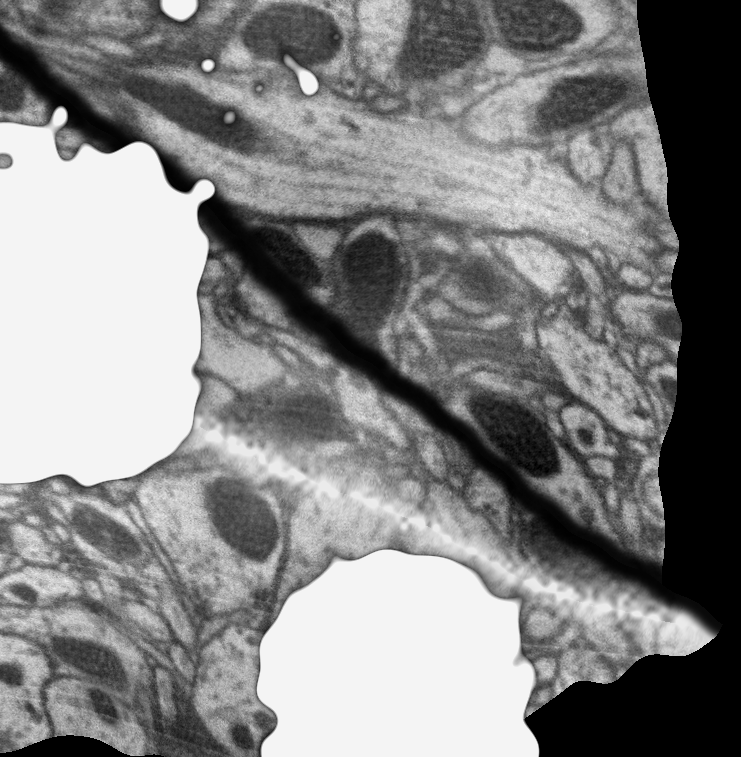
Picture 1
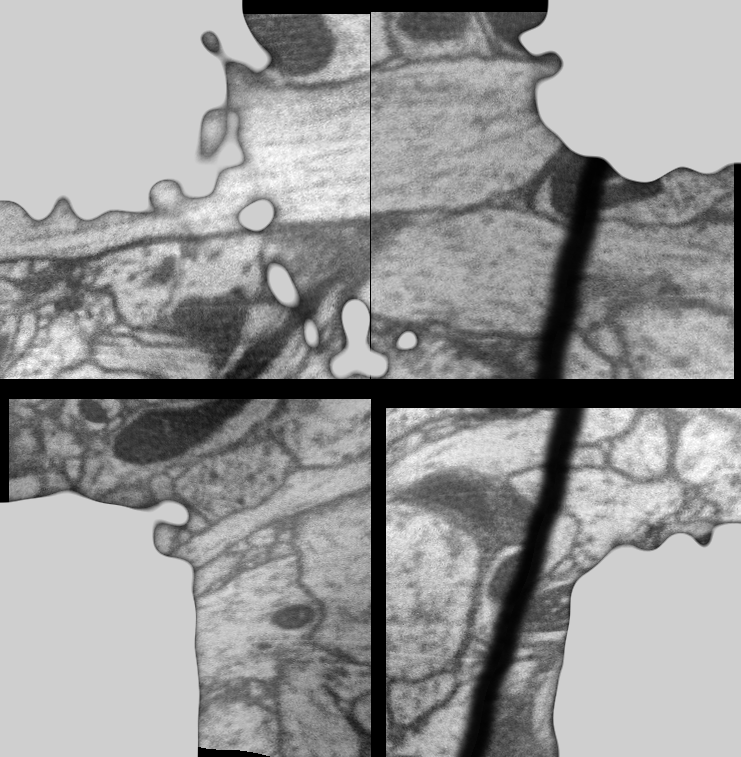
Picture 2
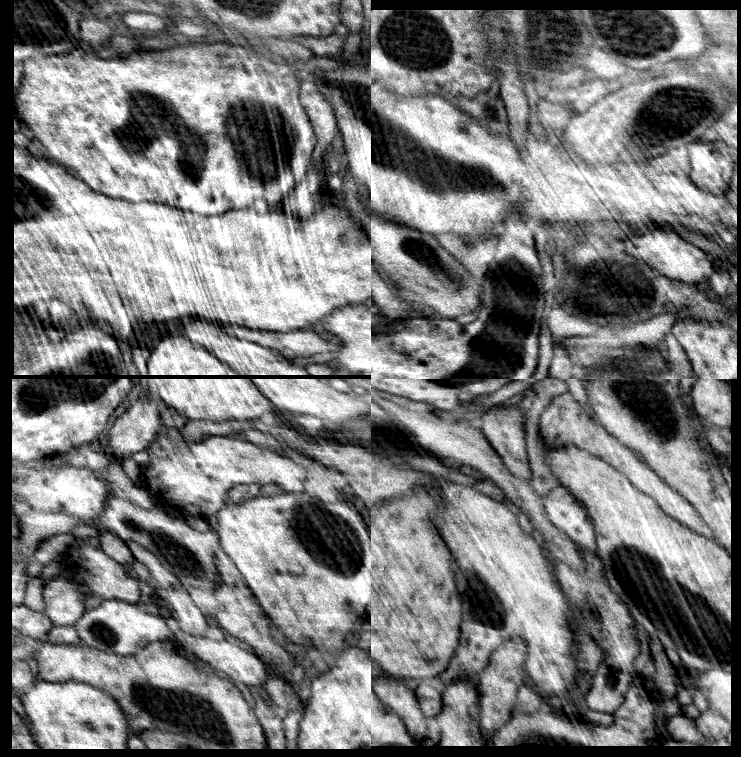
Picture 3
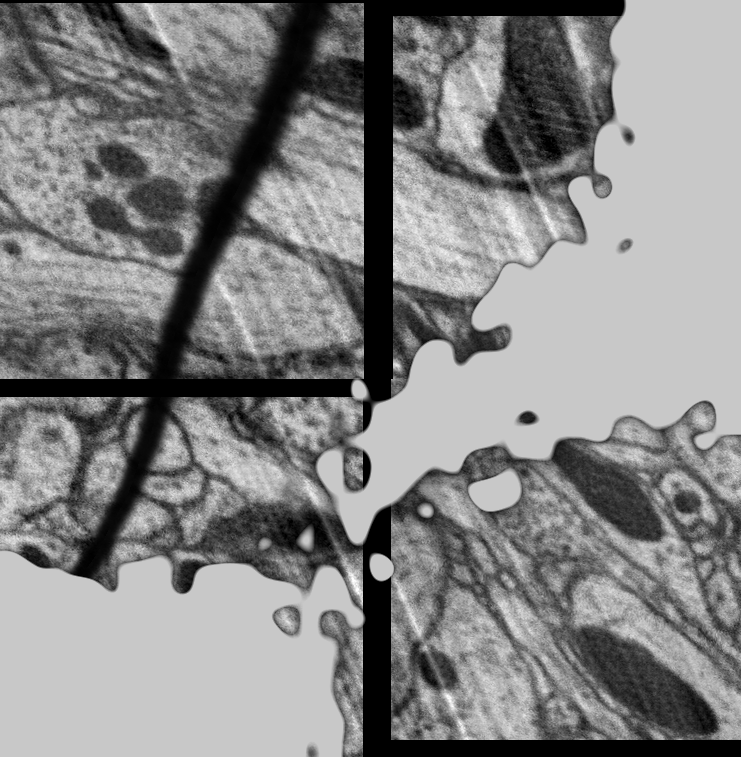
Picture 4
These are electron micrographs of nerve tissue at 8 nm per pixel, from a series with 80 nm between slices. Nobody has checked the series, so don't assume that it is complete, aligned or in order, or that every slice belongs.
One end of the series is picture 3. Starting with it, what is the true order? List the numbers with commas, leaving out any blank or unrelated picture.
3, 1, 4, 2

